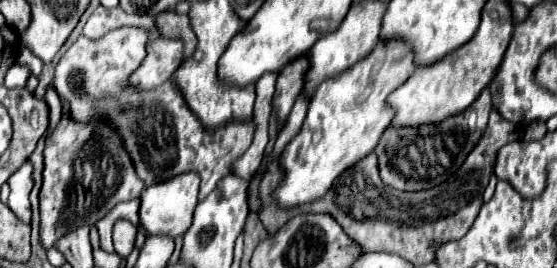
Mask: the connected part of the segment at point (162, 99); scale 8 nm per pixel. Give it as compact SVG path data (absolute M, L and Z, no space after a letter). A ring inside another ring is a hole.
M141 27L118 28L99 41L91 41L81 35L55 65L53 87L75 119L89 121L103 113L105 119L111 117L113 123L121 123L125 145L131 151L129 155L137 167L137 175L145 185L193 171L201 177L199 201L203 201L217 187L223 175L233 173L233 163L253 141L255 125L253 121L231 123L219 127L215 133L207 133L173 83L167 81L167 85L157 87L155 91L131 91L125 87L129 73L145 57L145 43L147 33Z

